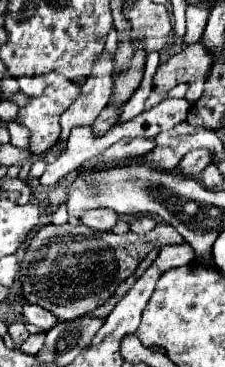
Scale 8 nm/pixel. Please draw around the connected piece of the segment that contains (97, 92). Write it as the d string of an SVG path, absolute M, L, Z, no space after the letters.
M102 54L100 60L92 68L92 76L84 82L80 98L62 114L60 124L62 124L62 134L58 144L54 144L46 156L44 162L52 164L64 150L66 150L66 140L72 128L76 126L92 126L94 120L98 118L100 110L108 104L110 94L112 94L112 58L108 54Z

